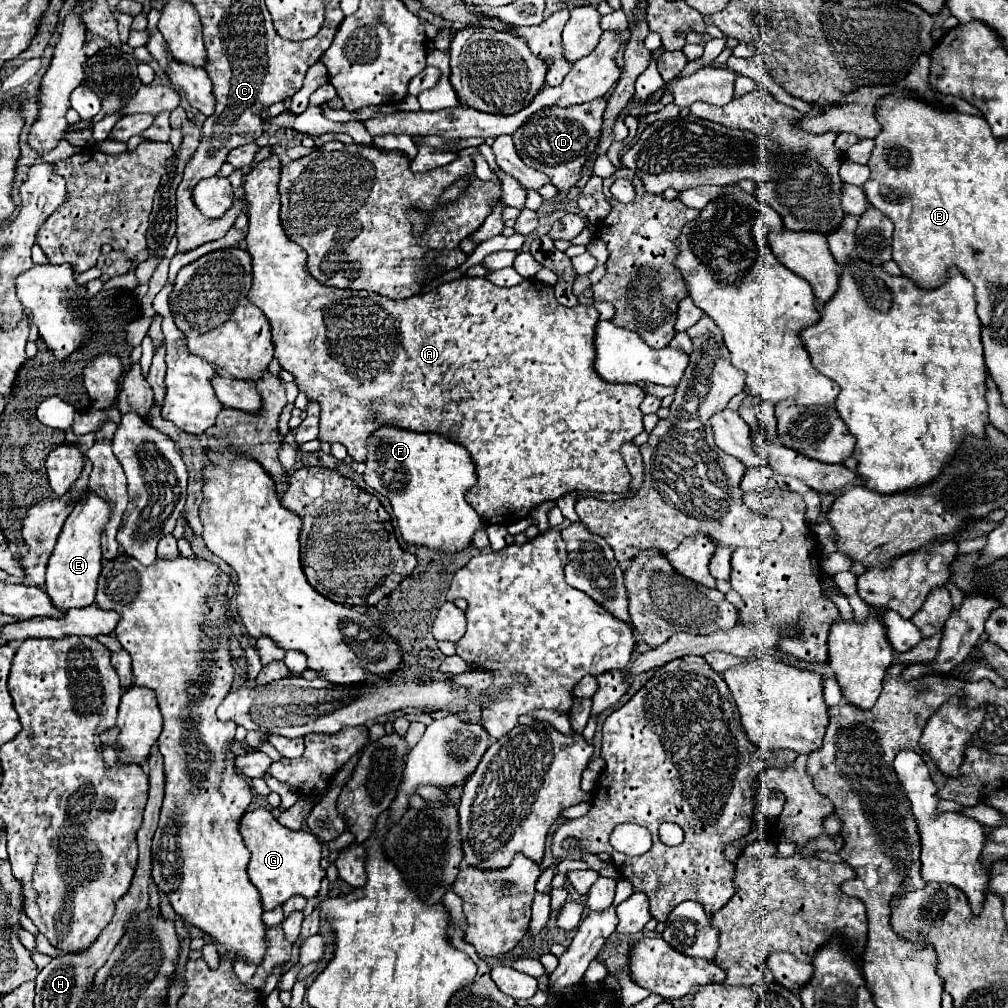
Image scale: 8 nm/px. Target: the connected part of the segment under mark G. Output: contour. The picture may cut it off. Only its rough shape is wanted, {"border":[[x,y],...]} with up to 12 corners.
{"border":[[267,809],[243,815],[247,875],[265,909],[317,897],[315,835]]}

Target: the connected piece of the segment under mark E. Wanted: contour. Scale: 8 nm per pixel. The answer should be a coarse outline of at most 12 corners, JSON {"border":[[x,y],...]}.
{"border":[[97,493],[67,517],[47,563],[45,593],[67,611],[95,601],[101,531]]}

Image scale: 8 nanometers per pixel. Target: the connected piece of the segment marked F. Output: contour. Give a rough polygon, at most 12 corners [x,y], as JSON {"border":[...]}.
{"border":[[385,425],[365,483],[409,545],[455,553],[485,527],[467,449]]}

